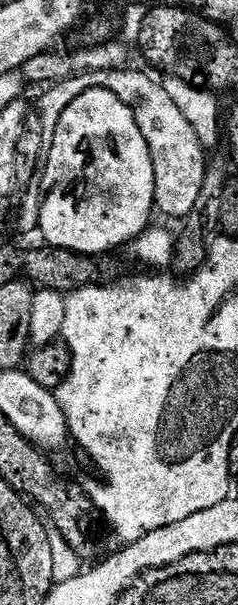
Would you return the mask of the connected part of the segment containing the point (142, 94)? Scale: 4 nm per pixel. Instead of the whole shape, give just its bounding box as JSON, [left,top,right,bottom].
[37,67,209,219]

